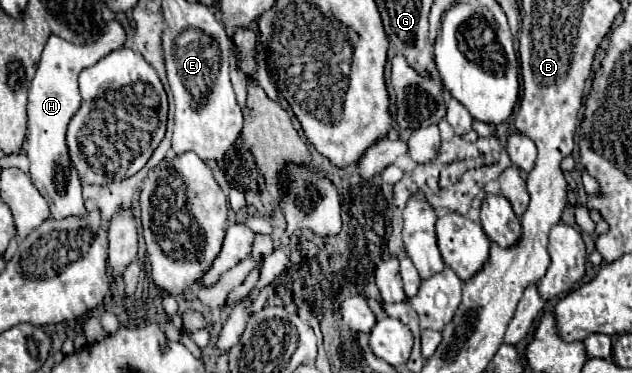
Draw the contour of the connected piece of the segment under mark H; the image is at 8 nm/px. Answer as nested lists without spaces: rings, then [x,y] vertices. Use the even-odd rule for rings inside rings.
[[[117,19],[107,21],[99,37],[89,45],[77,45],[57,35],[51,35],[37,63],[37,73],[29,87],[27,139],[23,145],[23,153],[27,153],[29,163],[31,163],[31,179],[35,187],[39,189],[39,193],[49,201],[51,217],[55,219],[85,215],[83,197],[81,197],[81,181],[69,159],[69,151],[65,145],[67,123],[71,121],[71,117],[81,105],[81,95],[77,89],[77,75],[85,67],[95,65],[107,53],[123,47],[125,39],[127,39],[125,27]]]

